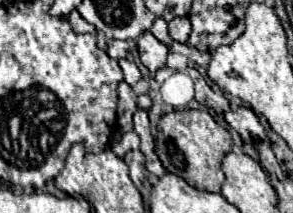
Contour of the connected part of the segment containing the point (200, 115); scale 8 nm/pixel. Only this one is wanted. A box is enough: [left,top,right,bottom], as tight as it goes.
[155,110,233,192]

